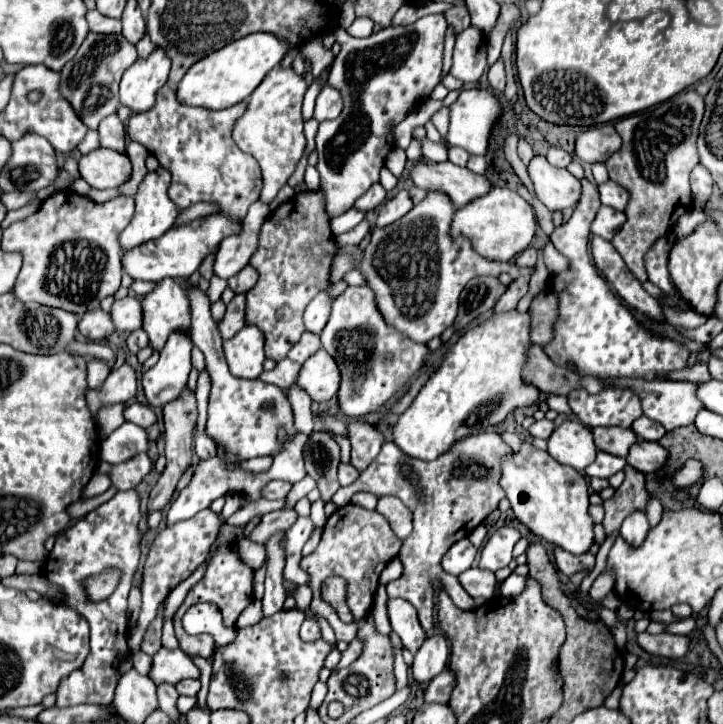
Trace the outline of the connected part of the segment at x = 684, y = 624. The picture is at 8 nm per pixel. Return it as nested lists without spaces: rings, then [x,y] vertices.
[[[688,618],[688,620],[680,620],[680,622],[670,622],[670,624],[664,624],[664,632],[670,632],[670,634],[690,634],[696,626],[696,618]]]

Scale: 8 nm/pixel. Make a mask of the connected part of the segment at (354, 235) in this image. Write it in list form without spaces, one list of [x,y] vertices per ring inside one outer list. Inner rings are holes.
[[[362,220],[354,230],[350,230],[350,232],[346,232],[346,234],[338,236],[336,242],[338,242],[340,248],[346,248],[346,246],[358,246],[358,244],[362,242],[362,238],[366,236],[366,232],[368,232],[368,222]]]

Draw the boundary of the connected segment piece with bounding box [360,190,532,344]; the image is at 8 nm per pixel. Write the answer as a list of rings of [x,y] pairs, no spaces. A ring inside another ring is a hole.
[[[430,190],[426,192],[426,198],[418,202],[402,220],[386,226],[386,228],[376,228],[360,262],[360,272],[366,278],[366,284],[374,290],[376,294],[376,306],[386,318],[386,324],[400,334],[406,334],[406,338],[426,344],[428,340],[440,336],[446,328],[454,324],[456,312],[458,312],[458,298],[464,286],[468,284],[470,278],[476,276],[493,276],[498,278],[502,273],[508,273],[513,279],[528,274],[528,270],[522,270],[510,262],[488,262],[486,258],[478,256],[470,242],[466,238],[450,238],[450,222],[456,214],[454,204],[446,194],[440,190]]]

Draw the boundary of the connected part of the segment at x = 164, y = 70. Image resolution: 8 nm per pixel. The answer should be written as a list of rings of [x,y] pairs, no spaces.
[[[156,48],[146,60],[136,60],[122,76],[120,102],[132,112],[146,112],[156,102],[156,92],[166,84],[170,60],[164,50]]]

